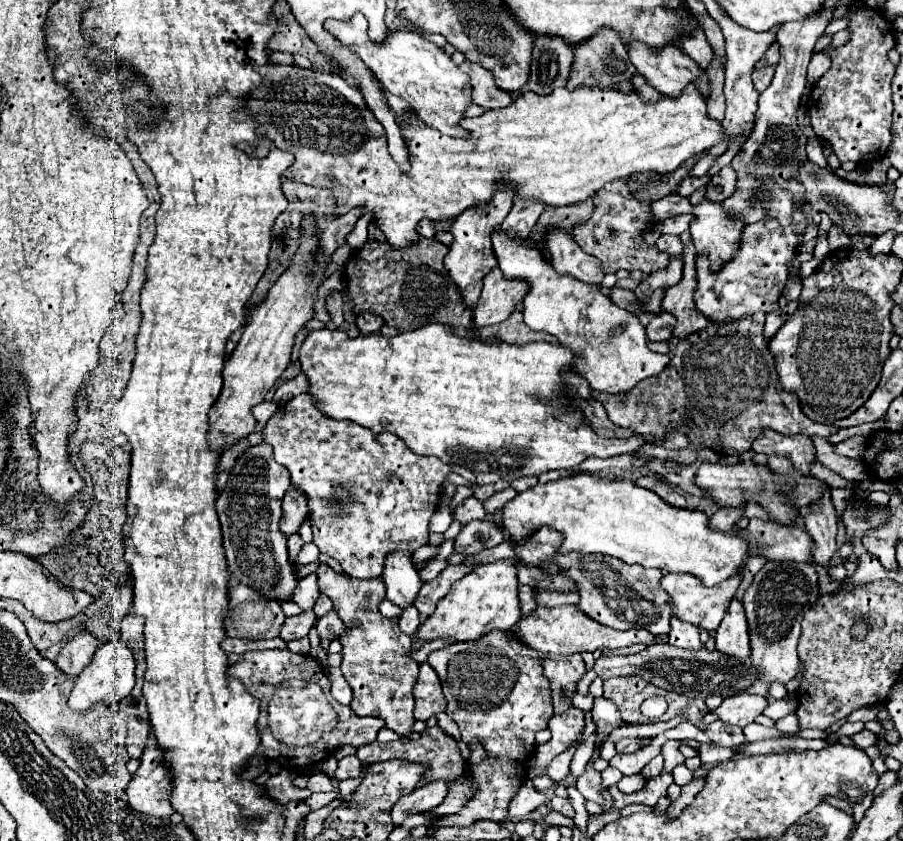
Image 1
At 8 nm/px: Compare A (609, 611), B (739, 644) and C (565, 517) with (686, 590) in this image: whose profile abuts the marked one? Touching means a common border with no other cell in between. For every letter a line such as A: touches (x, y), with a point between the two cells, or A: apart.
A: touches (667, 593)
B: touches (724, 615)
C: touches (699, 578)

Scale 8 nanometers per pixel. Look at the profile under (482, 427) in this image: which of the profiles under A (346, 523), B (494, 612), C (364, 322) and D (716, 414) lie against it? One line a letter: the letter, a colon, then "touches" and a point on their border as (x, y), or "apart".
A: touches (378, 434)
B: apart
C: touches (369, 334)
D: touches (641, 435)

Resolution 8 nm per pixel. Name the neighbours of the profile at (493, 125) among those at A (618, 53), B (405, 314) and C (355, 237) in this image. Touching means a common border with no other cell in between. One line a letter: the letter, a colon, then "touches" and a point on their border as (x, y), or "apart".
A: touches (598, 86)
B: touches (389, 242)
C: touches (370, 214)

